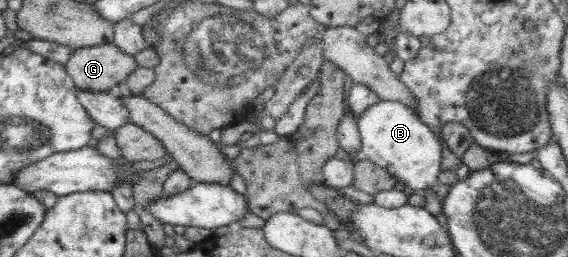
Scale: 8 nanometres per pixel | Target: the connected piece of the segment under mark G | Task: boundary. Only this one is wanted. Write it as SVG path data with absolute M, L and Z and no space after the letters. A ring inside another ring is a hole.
M113 43L100 44L92 47L79 47L71 52L69 60L64 64L68 75L75 87L90 92L110 92L120 82L127 80L128 76L137 68L135 57L120 51Z

